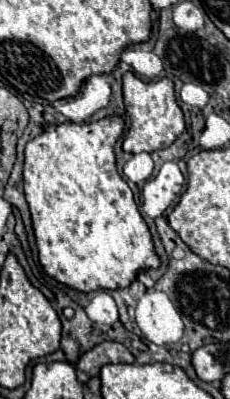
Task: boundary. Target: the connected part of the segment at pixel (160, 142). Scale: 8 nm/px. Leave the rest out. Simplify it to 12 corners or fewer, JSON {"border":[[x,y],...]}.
{"border":[[123,74],[123,150],[169,148],[185,130],[173,82]]}

